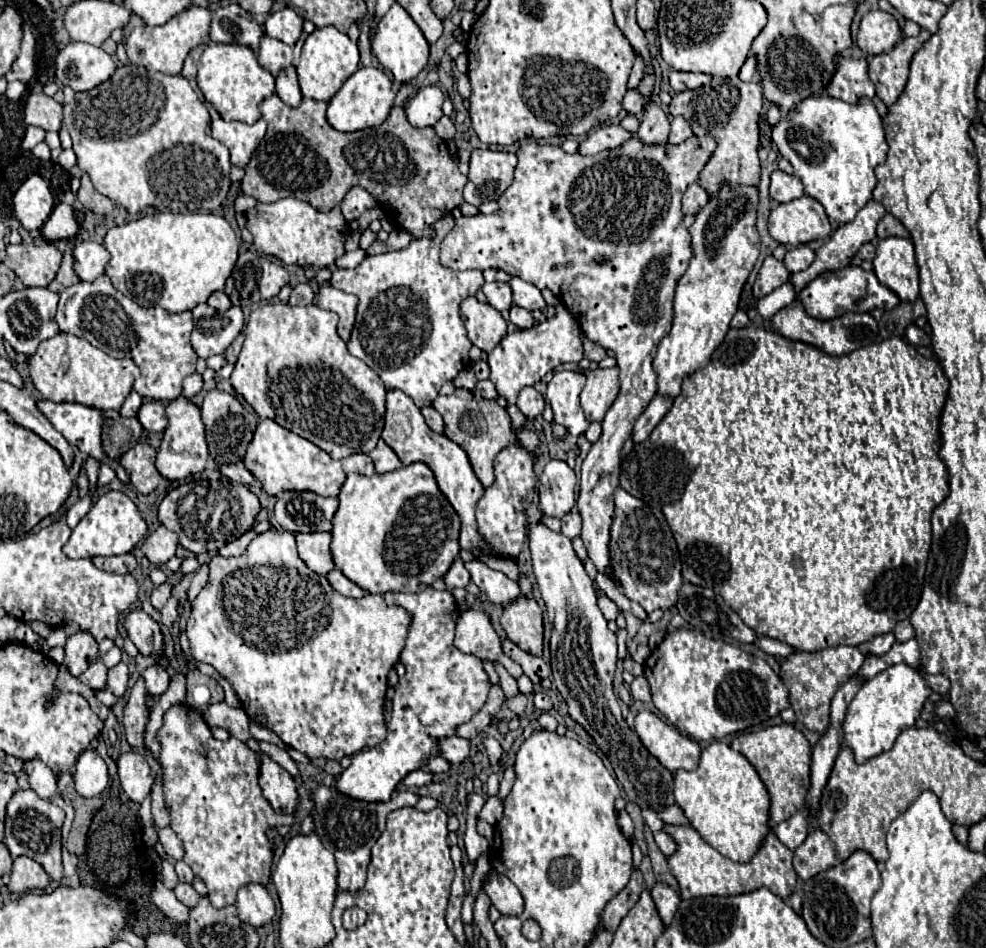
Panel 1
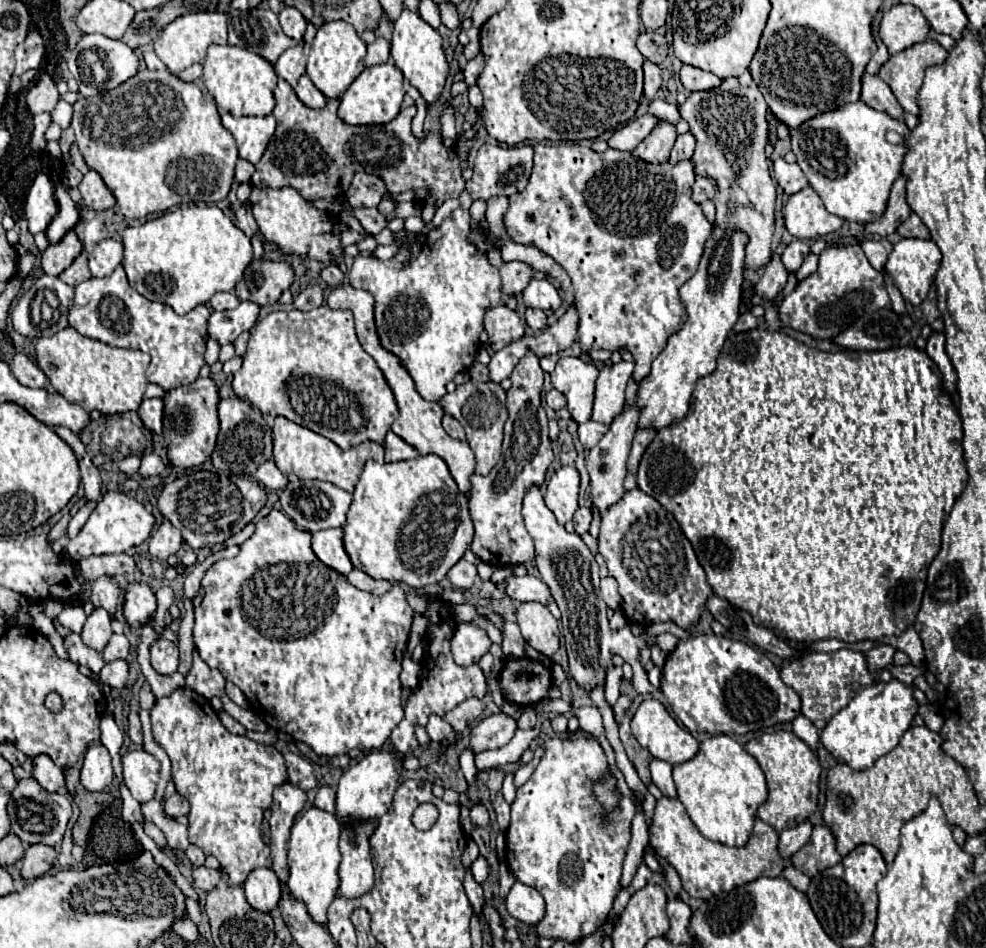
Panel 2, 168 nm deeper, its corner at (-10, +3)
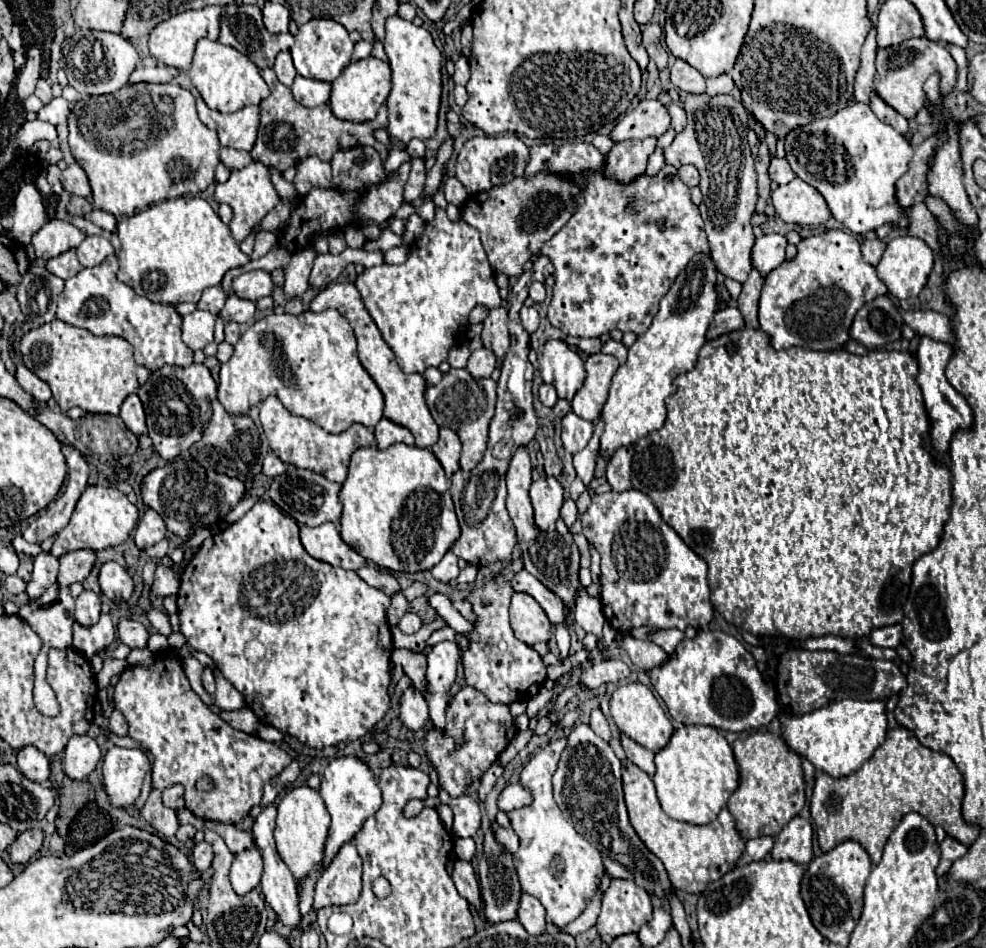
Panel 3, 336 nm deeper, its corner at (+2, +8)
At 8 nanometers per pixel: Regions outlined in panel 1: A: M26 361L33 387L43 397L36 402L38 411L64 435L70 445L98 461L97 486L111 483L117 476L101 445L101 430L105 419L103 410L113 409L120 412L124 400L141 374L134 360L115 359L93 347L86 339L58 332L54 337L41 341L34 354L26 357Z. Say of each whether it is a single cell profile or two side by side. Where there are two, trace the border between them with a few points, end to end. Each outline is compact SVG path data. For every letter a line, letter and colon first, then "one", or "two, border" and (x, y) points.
A: two, border (42, 398), (58, 402), (79, 402), (102, 410)

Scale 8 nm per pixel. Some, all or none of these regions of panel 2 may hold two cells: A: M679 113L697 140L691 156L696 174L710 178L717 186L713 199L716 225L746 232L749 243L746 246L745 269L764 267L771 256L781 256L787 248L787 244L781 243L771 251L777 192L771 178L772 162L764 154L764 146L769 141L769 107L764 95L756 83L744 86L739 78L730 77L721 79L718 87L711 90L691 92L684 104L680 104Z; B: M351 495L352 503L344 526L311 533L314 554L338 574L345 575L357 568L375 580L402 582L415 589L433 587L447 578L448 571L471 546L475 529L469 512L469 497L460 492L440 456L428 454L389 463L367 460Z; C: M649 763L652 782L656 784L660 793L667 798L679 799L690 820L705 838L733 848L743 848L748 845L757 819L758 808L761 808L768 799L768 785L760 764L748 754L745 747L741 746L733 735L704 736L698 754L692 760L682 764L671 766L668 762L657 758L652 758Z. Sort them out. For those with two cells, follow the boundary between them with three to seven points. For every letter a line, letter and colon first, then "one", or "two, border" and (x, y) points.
A: one
B: two, border (342, 527), (343, 548), (354, 567)
C: two, border (673, 766), (672, 779), (675, 783), (677, 798)

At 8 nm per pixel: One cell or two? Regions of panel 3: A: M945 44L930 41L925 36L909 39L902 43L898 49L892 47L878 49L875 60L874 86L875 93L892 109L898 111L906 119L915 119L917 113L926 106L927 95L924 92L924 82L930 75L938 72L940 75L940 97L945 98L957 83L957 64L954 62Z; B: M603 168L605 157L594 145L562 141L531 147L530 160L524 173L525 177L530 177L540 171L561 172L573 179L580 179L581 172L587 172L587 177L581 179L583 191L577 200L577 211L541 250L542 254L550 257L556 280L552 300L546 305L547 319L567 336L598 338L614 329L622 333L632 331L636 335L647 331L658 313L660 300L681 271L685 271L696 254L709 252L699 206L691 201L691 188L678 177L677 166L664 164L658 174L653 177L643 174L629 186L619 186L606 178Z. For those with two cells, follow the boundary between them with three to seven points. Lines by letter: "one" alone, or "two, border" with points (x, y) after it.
A: one
B: one

